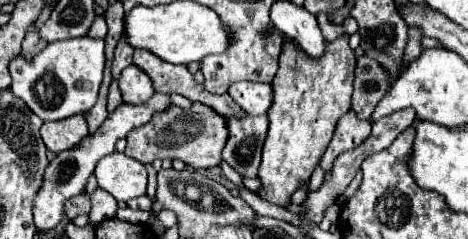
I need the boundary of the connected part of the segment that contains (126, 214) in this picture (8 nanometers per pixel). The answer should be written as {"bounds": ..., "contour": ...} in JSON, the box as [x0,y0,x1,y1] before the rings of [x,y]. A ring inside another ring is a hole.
{"bounds":[116,208,150,223],"contour":[[[119,208],[116,218],[130,223],[146,223],[149,219],[150,213],[148,211],[134,210],[131,208]]]}

